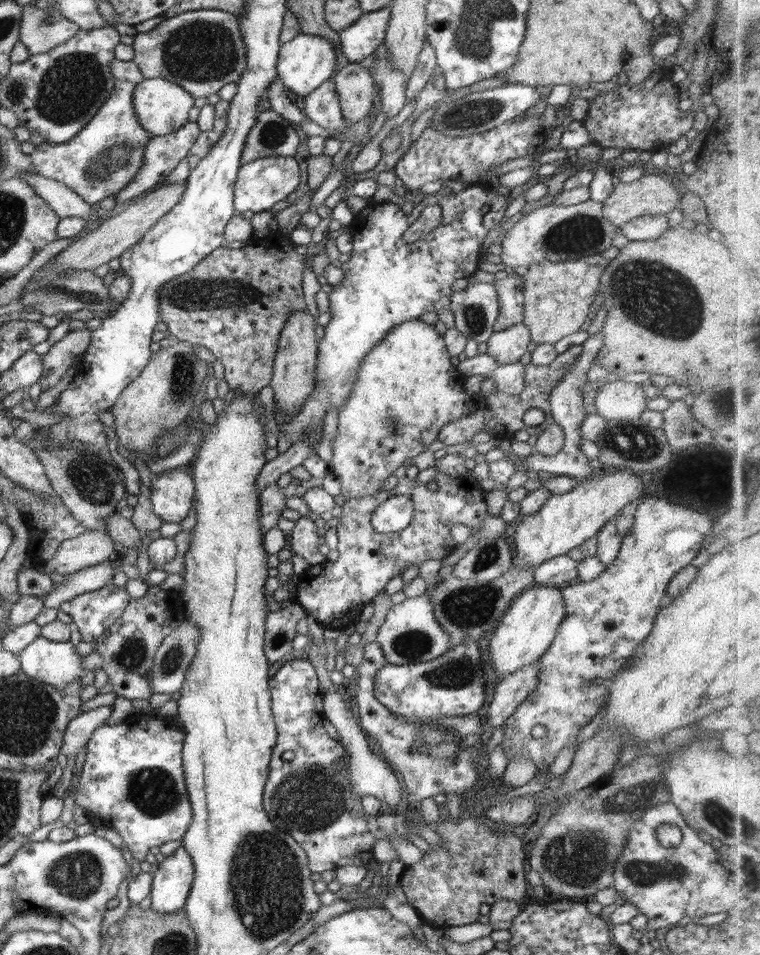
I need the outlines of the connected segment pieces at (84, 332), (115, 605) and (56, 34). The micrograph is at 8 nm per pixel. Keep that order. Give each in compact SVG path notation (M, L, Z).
M88 327L76 328L50 346L51 350L43 356L44 372L39 380L41 392L54 387L73 365L75 358L82 356L90 346L90 334Z
M112 583L60 604L59 610L72 617L83 642L97 642L121 618L132 598L124 587Z
M33 2L22 6L20 20L20 40L25 44L30 55L42 54L52 50L74 37L80 29L78 24L62 16L58 4L53 10L39 9Z

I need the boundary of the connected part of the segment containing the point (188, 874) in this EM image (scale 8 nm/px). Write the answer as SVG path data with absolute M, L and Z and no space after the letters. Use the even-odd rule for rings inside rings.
M180 845L161 863L156 863L152 873L151 908L160 913L183 909L194 878L190 853Z

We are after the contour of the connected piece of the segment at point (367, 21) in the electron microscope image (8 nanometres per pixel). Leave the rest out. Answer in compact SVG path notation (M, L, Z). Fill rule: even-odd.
M392 4L382 10L363 12L347 29L339 31L340 50L350 63L360 63L385 40Z

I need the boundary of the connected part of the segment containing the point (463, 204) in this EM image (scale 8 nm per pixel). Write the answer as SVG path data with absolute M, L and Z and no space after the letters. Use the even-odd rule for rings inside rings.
M477 183L466 185L465 189L455 194L445 188L438 193L426 194L410 214L404 214L393 203L371 203L354 216L348 228L353 238L350 259L346 263L338 263L344 278L328 293L332 315L317 346L316 389L296 416L284 416L277 405L274 408L280 431L290 436L292 442L306 435L310 427L318 425L320 438L314 442L312 452L318 454L317 448L324 433L323 417L330 406L339 409L344 405L356 381L358 367L368 352L398 323L420 319L426 311L449 308L450 287L456 280L470 278L479 270L482 244L488 232L502 222L513 198L511 191L503 195L494 189L496 184ZM429 205L442 207L440 225L415 242L405 243L402 234ZM484 205L488 205L490 211L481 216L479 211Z

